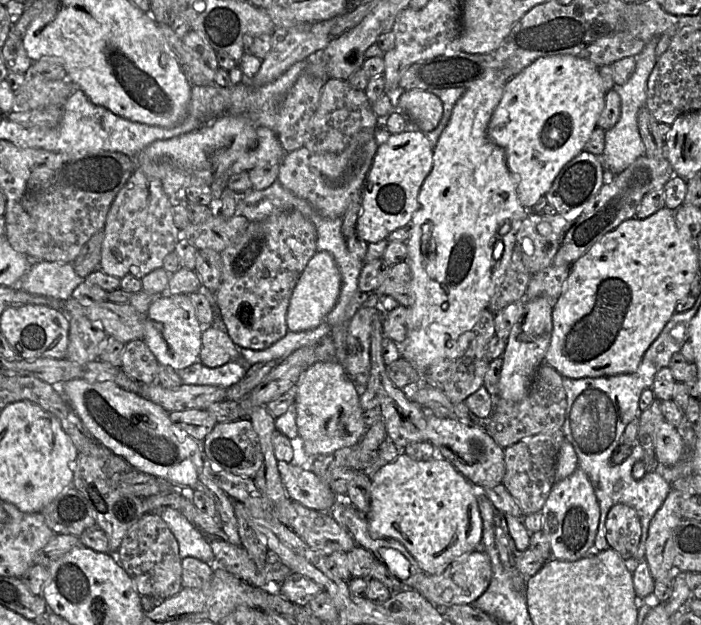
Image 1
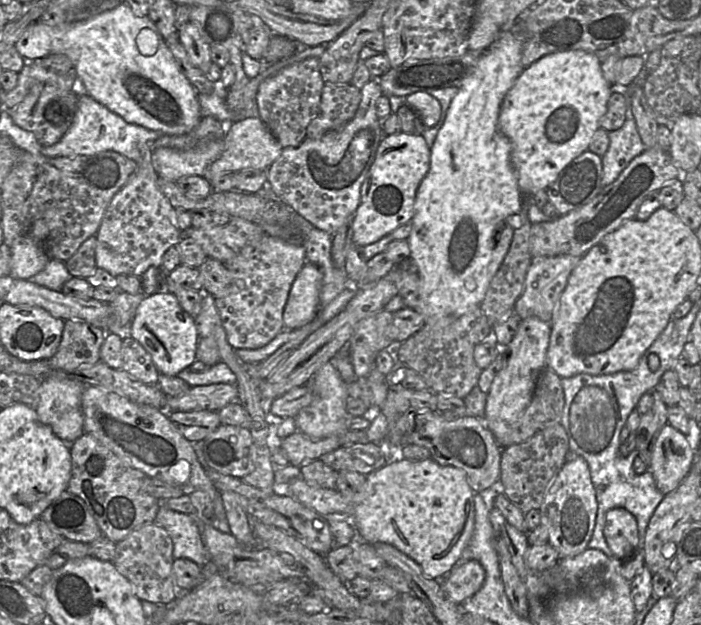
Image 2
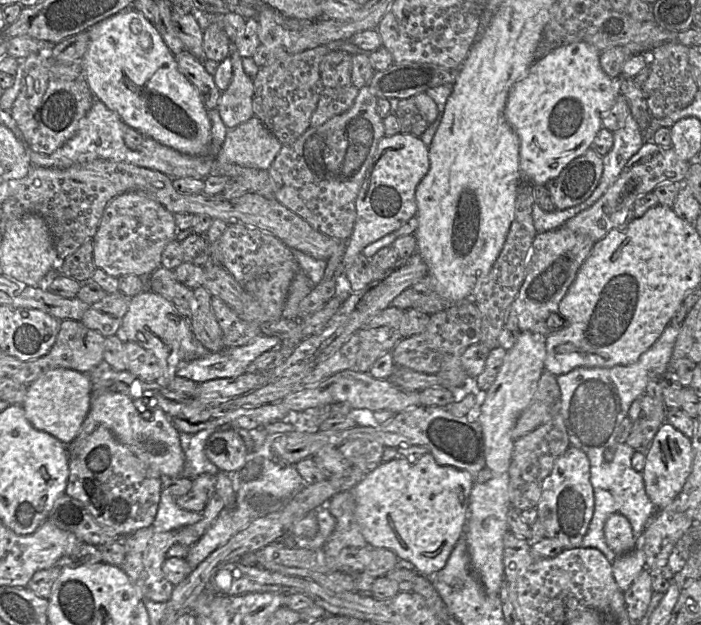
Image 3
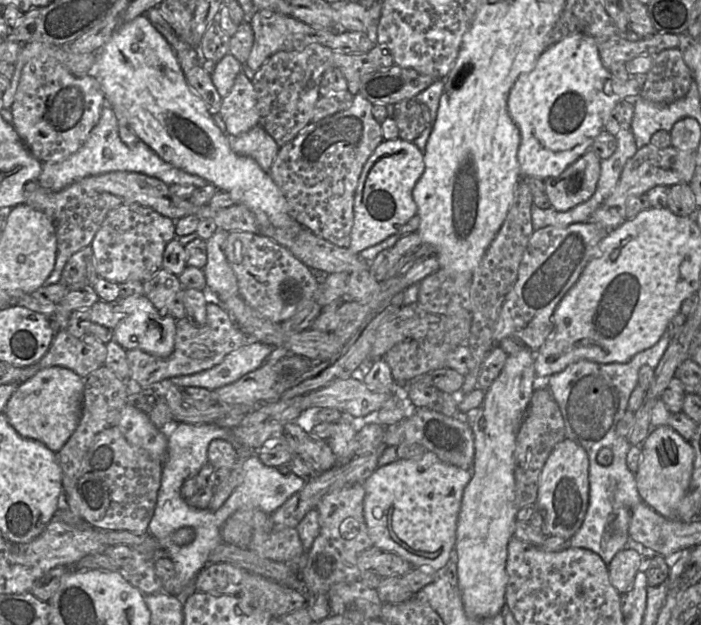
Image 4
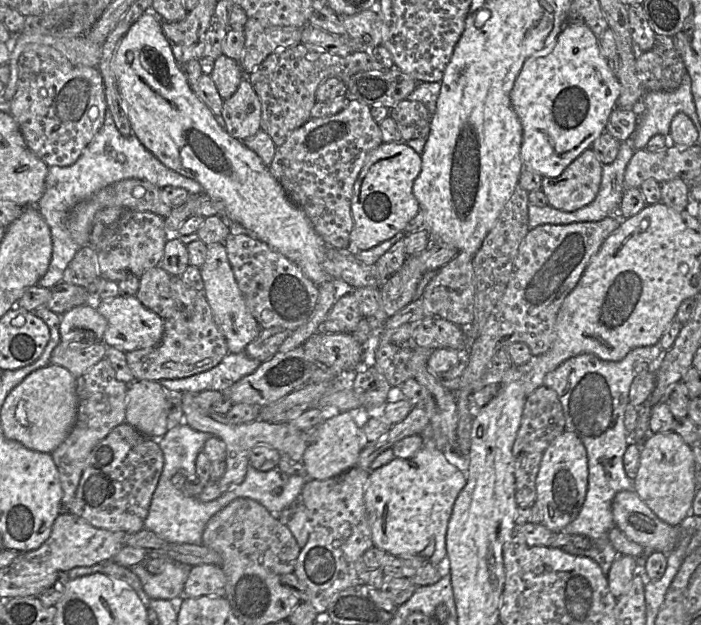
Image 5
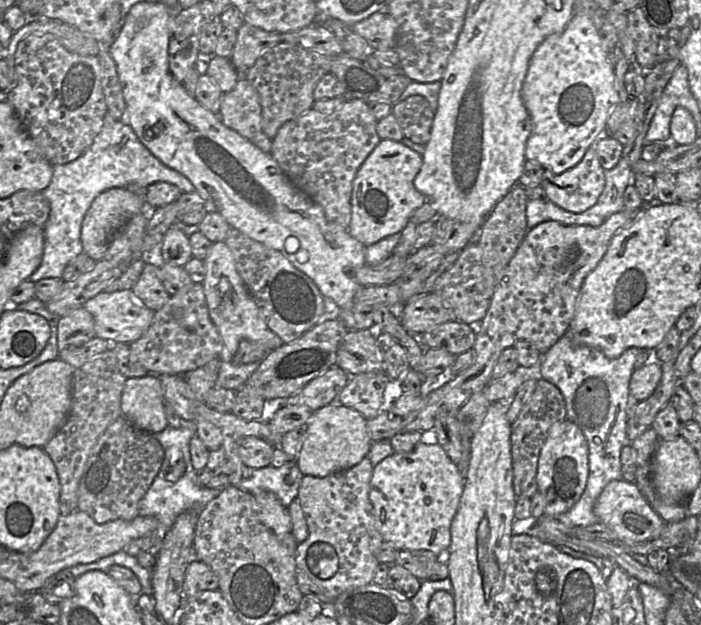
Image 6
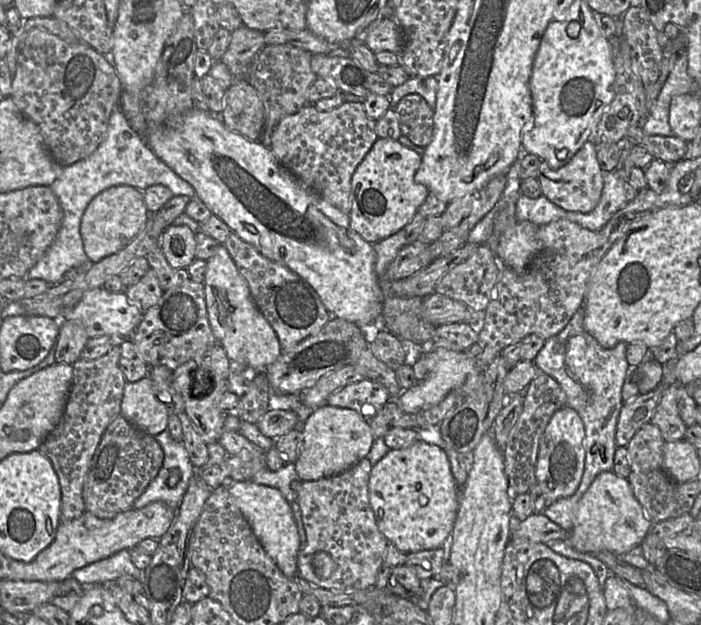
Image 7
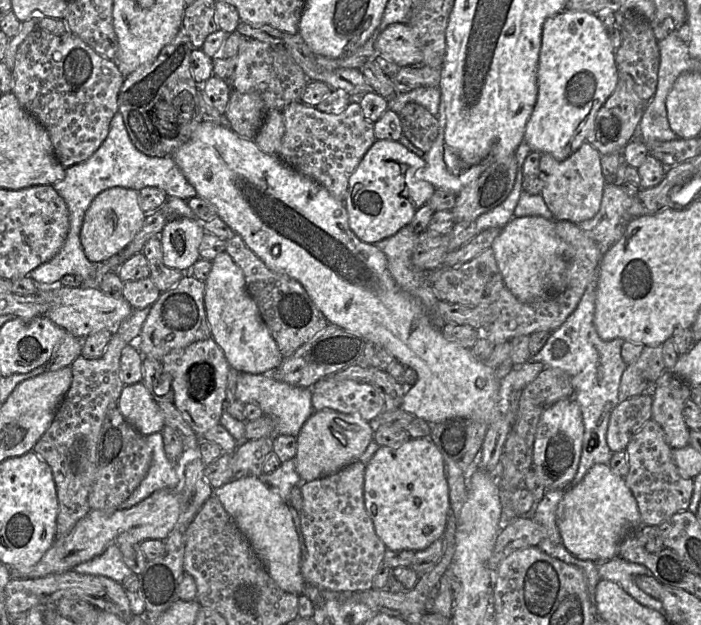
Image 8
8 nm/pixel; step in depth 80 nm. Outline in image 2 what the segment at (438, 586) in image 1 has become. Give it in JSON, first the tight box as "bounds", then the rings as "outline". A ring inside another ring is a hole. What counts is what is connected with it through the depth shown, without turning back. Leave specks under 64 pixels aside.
{"bounds":[440,560,486,606],"outline":[[[467,560],[460,565],[454,565],[442,579],[440,588],[445,598],[459,606],[472,597],[483,585],[486,572],[477,560]]]}

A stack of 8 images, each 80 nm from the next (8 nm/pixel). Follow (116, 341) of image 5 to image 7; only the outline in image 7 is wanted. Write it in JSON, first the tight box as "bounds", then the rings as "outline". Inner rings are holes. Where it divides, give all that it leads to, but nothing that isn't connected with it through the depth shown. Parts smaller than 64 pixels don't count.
{"bounds":[61,288,143,340],"outline":[[[94,288],[85,292],[78,304],[61,320],[77,320],[86,329],[90,338],[110,336],[115,340],[131,337],[143,319],[142,312],[129,301],[125,292],[109,292],[104,288]]]}

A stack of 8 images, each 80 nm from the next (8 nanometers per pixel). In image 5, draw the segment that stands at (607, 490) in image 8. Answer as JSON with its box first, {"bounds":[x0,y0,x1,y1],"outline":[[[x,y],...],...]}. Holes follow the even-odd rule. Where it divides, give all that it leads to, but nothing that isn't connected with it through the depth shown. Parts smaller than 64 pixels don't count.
{"bounds":[612,490,679,553],"outline":[[[635,490],[618,492],[612,502],[615,526],[648,552],[670,553],[679,539],[679,530],[661,520]]]}

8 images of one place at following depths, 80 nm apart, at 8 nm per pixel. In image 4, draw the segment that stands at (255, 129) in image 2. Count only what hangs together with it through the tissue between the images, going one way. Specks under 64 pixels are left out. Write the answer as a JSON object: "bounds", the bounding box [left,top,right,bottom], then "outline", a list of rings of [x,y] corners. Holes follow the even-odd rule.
{"bounds":[230,124,280,173],"outline":[[[259,124],[246,133],[230,137],[230,145],[235,153],[254,159],[268,173],[280,149]]]}

